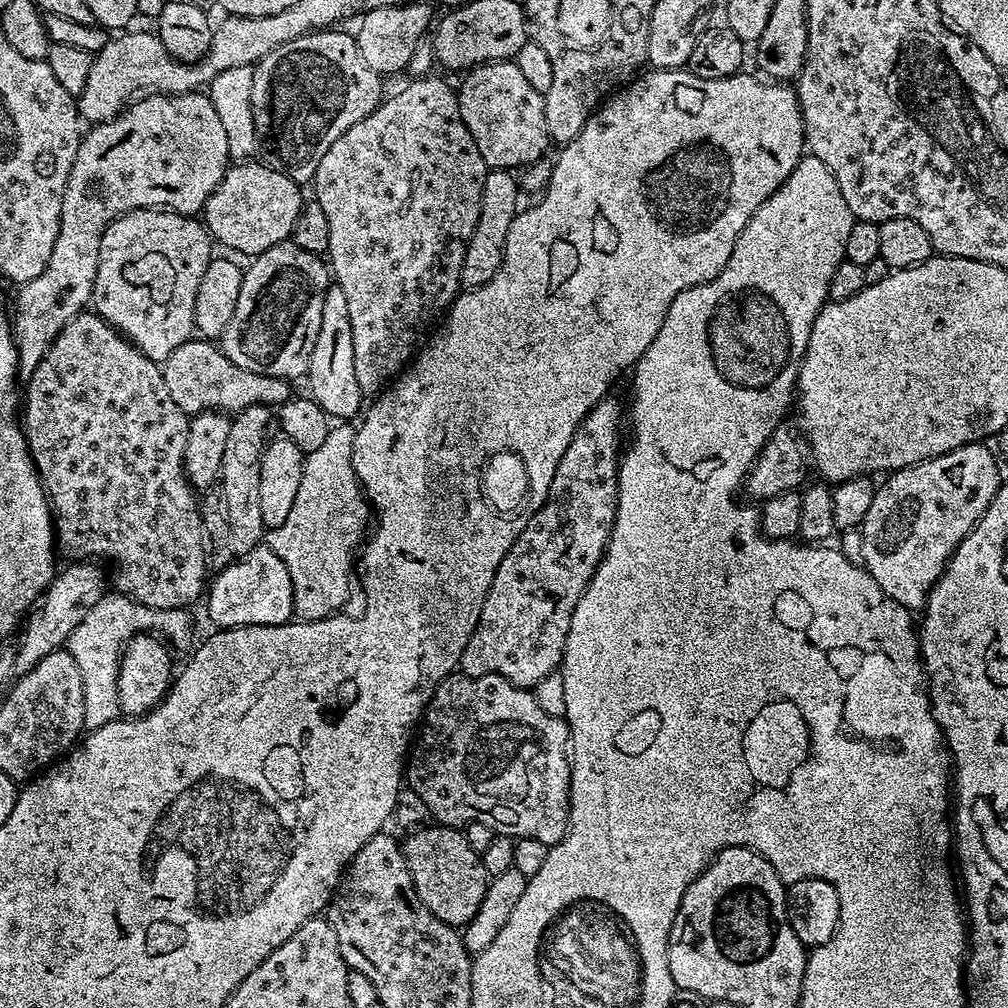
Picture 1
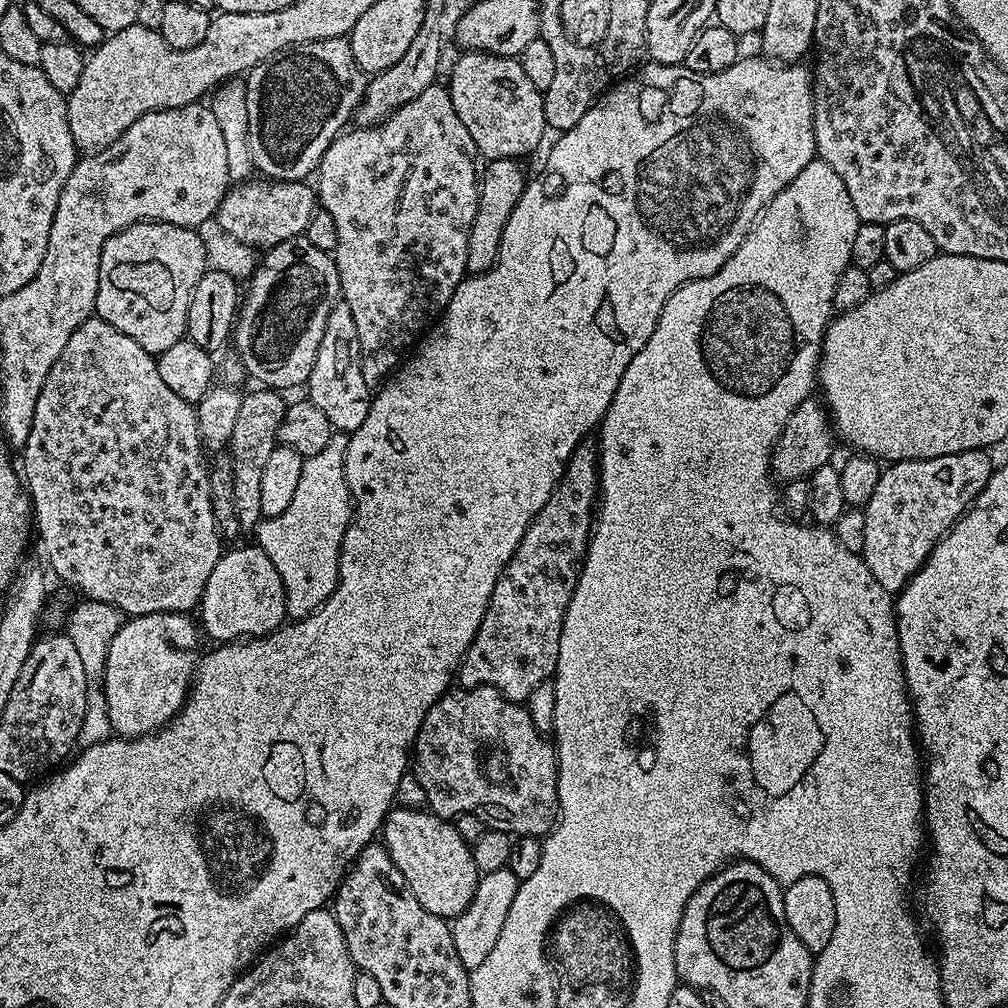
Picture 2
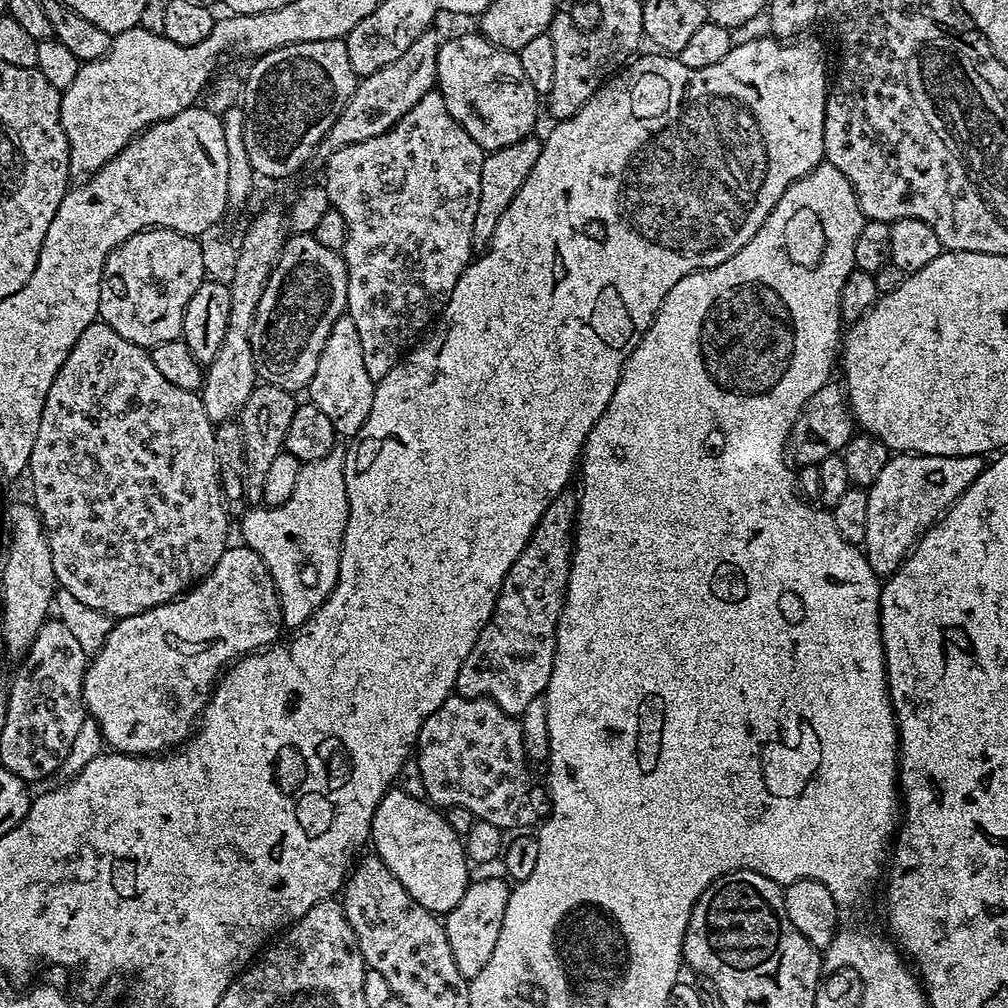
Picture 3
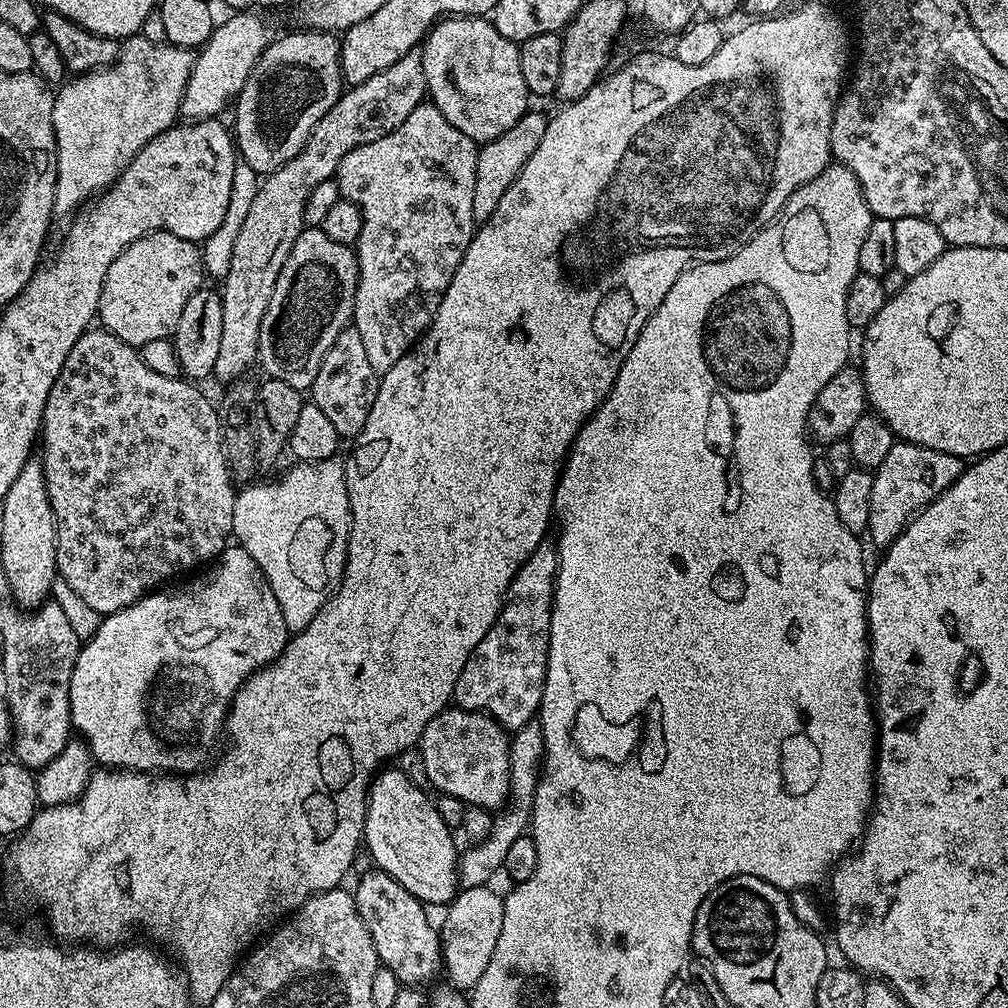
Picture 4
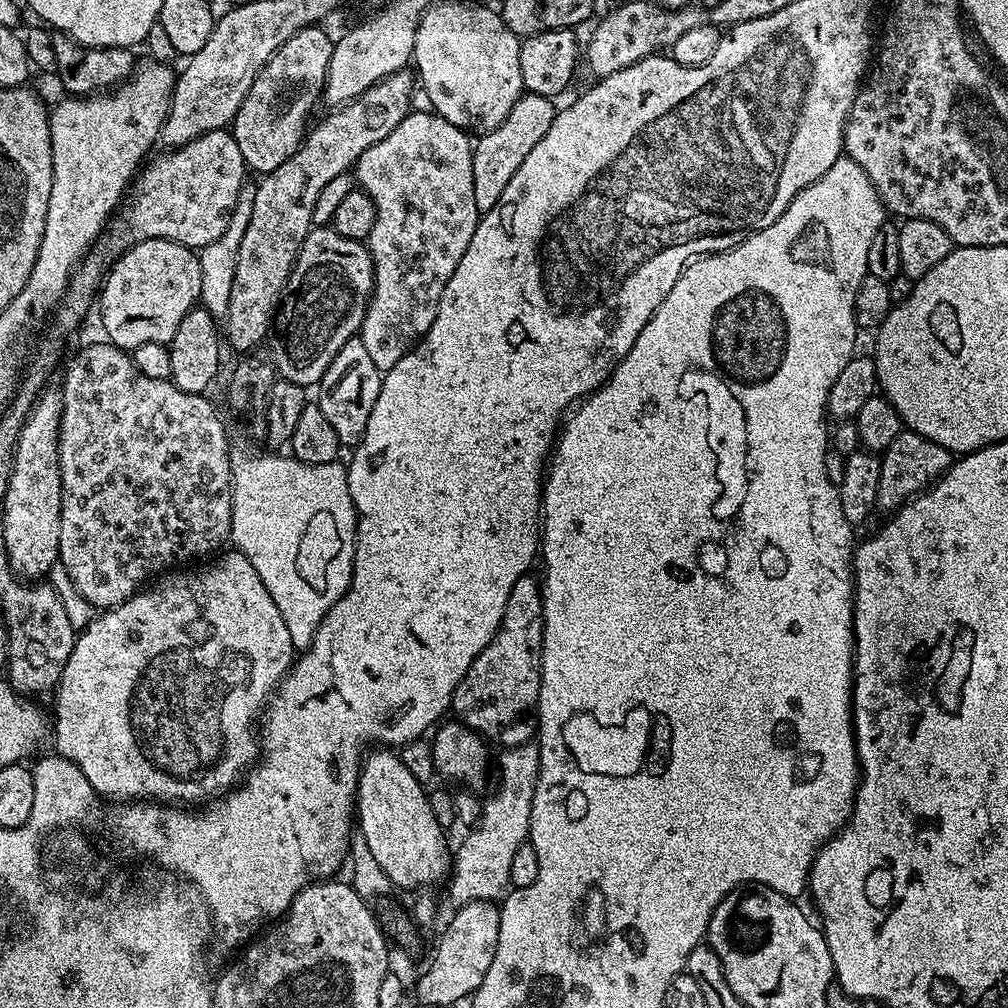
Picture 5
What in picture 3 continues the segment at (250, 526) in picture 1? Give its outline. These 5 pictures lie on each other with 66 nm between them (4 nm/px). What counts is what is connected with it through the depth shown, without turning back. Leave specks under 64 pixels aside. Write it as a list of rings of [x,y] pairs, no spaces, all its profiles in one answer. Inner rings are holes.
[[[263,382],[257,383],[256,389],[246,398],[244,409],[240,411],[238,423],[242,430],[242,442],[246,450],[246,466],[248,467],[248,495],[252,502],[259,501],[263,494],[263,482],[274,458],[284,451],[286,430],[290,430],[290,418],[294,418],[297,397],[291,392],[282,390],[282,386],[274,386]]]

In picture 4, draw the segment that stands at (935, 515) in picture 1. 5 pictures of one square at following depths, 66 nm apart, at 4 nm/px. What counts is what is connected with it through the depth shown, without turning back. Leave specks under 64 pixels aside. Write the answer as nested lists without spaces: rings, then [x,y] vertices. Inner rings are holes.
[[[907,442],[893,443],[890,454],[886,454],[886,458],[882,458],[882,462],[874,470],[870,490],[870,522],[866,533],[867,539],[872,539],[877,544],[877,549],[887,548],[899,536],[905,524],[916,513],[921,512],[931,500],[938,499],[963,474],[965,467],[965,461],[954,454],[942,454],[938,450],[930,450]]]

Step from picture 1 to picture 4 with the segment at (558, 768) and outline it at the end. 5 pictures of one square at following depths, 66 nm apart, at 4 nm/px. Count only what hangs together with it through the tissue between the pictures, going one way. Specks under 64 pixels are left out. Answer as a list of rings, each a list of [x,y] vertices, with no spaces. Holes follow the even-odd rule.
[[[449,706],[422,730],[418,745],[429,785],[442,796],[453,796],[474,808],[500,810],[510,800],[510,736],[484,712]]]

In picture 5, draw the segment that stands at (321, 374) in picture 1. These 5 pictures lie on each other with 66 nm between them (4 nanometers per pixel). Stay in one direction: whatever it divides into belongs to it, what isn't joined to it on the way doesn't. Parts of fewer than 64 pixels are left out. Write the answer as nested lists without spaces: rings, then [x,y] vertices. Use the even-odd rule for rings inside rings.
[[[358,338],[348,340],[346,346],[334,354],[334,362],[326,366],[326,374],[322,374],[318,385],[318,403],[330,426],[334,426],[341,445],[355,446],[360,443],[362,434],[366,434],[366,422],[370,422],[370,410],[374,410],[374,402],[378,402],[381,379],[382,373]]]

